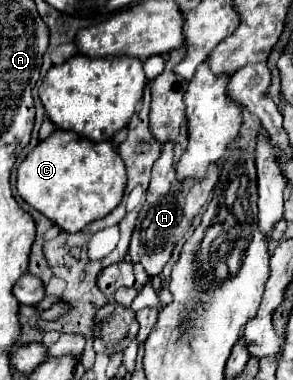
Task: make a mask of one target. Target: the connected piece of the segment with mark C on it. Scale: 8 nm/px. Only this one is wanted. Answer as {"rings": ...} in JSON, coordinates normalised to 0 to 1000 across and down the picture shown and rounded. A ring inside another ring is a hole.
{"rings":[[[201,337],[167,363],[140,368],[99,400],[99,411],[65,432],[65,447],[58,447],[58,505],[72,511],[72,521],[106,547],[133,553],[167,579],[181,579],[222,611],[270,611],[297,589],[365,568],[413,532],[427,484],[433,484],[433,442],[379,368],[372,374],[311,374],[304,363],[242,353],[242,347],[201,342]]]}

